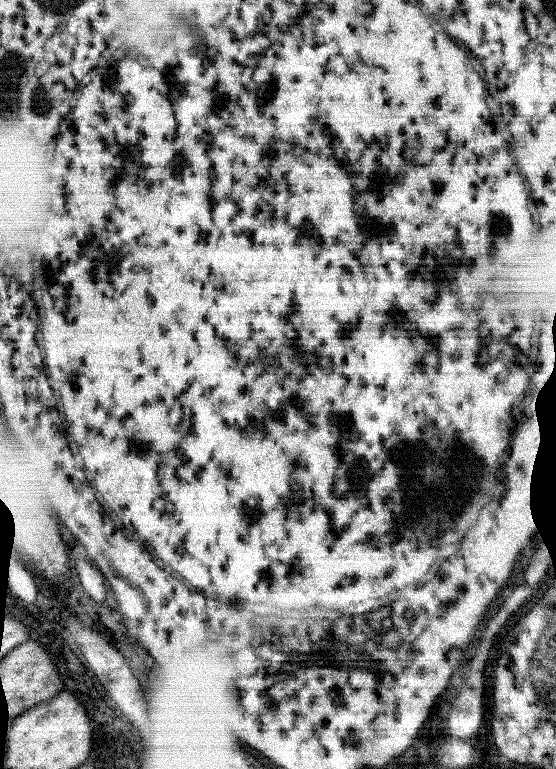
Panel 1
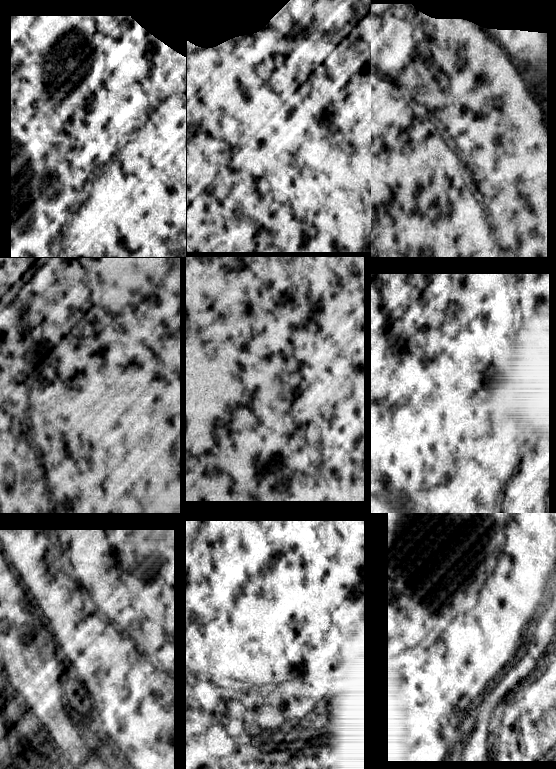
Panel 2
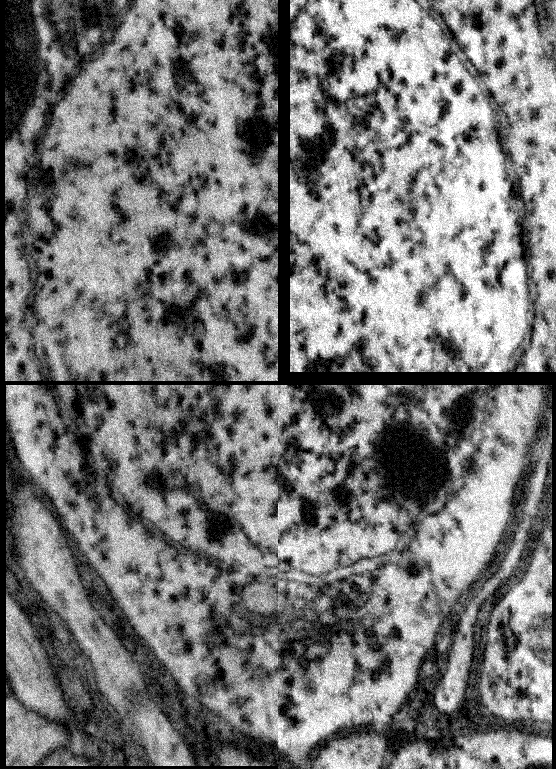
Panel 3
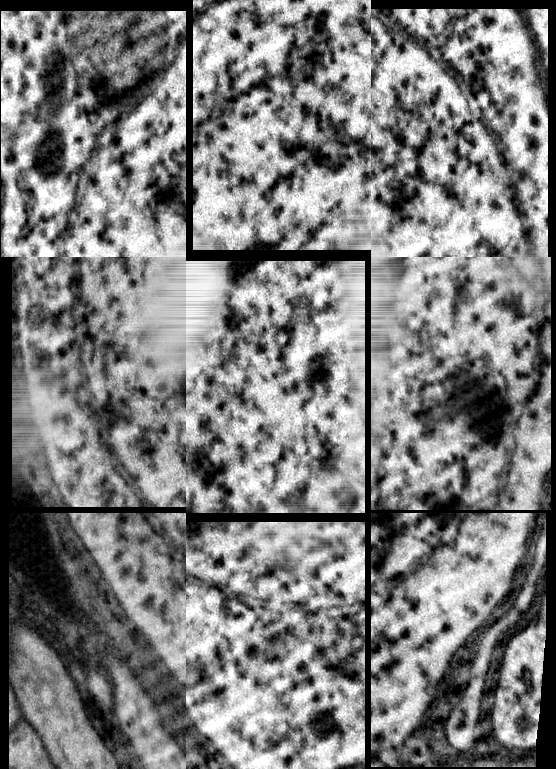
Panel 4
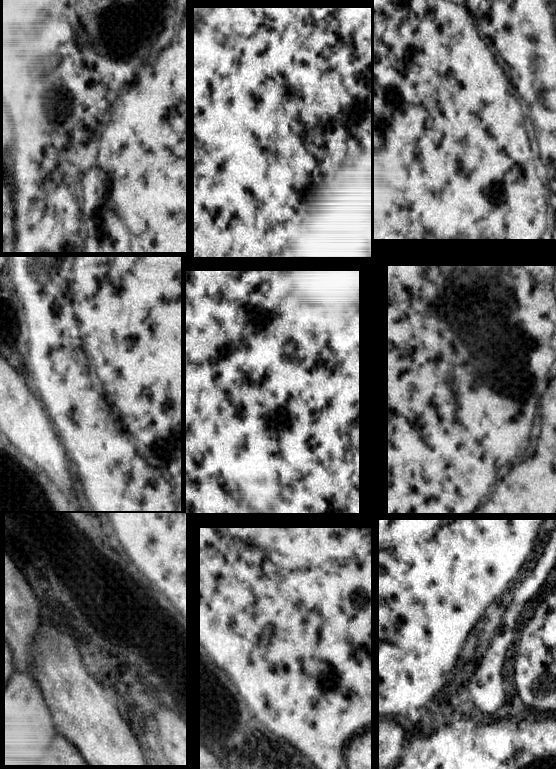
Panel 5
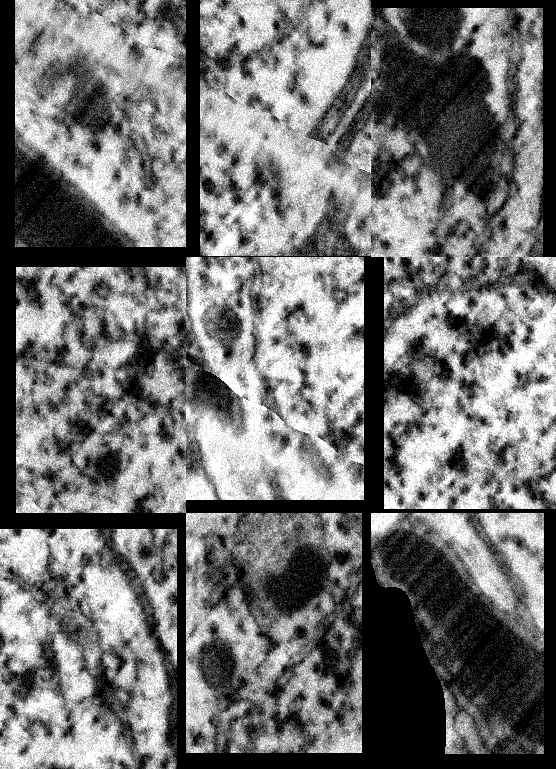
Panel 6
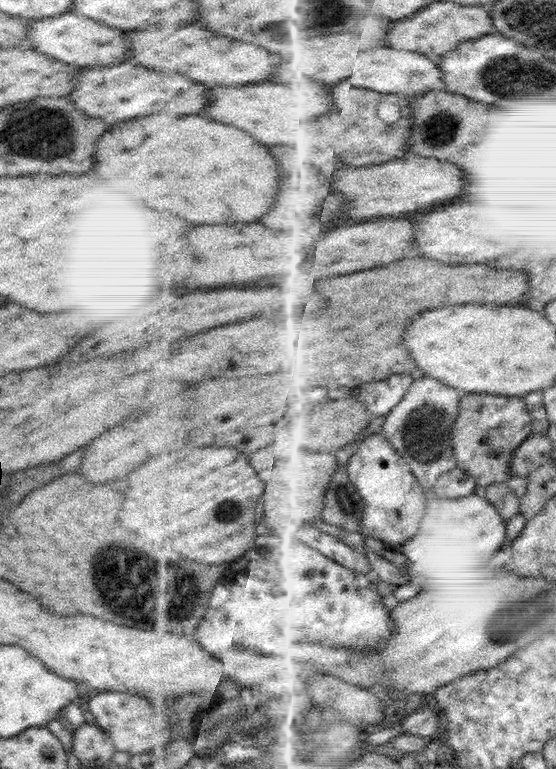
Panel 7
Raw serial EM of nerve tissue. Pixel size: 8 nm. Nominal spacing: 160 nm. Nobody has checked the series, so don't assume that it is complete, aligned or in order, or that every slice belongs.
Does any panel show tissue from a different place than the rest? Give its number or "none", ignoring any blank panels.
7

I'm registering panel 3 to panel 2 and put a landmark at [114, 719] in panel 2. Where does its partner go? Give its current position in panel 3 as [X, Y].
[132, 608]

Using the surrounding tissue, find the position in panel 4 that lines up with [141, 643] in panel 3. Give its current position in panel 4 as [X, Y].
[161, 669]

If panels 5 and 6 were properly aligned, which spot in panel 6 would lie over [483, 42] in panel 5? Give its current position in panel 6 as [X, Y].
[81, 632]

